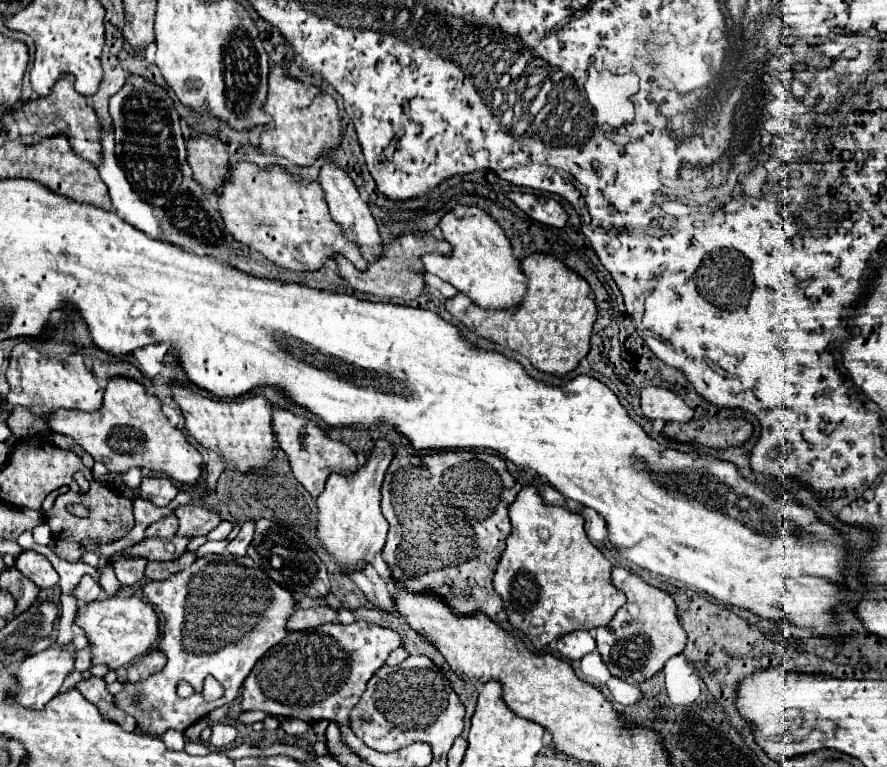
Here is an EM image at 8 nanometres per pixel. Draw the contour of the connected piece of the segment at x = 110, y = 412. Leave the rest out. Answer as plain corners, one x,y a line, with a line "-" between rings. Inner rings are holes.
129,377
109,379
101,409
91,413
59,409
53,413
53,417
49,417
47,425
55,433
71,435
95,461
103,463
113,475
131,467
147,467
151,471
163,471
171,479
189,485
193,485
201,475
203,459
199,451
161,413
161,403
157,397
149,395
141,383

